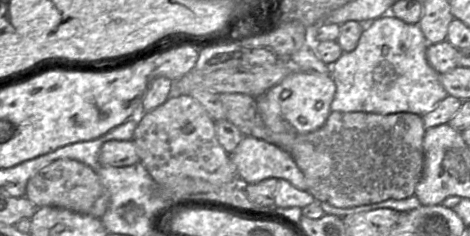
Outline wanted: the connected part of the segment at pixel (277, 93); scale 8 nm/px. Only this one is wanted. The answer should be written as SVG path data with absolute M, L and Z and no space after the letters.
M295 70L265 94L271 109L289 122L298 134L306 134L322 127L331 113L336 85L331 75Z

